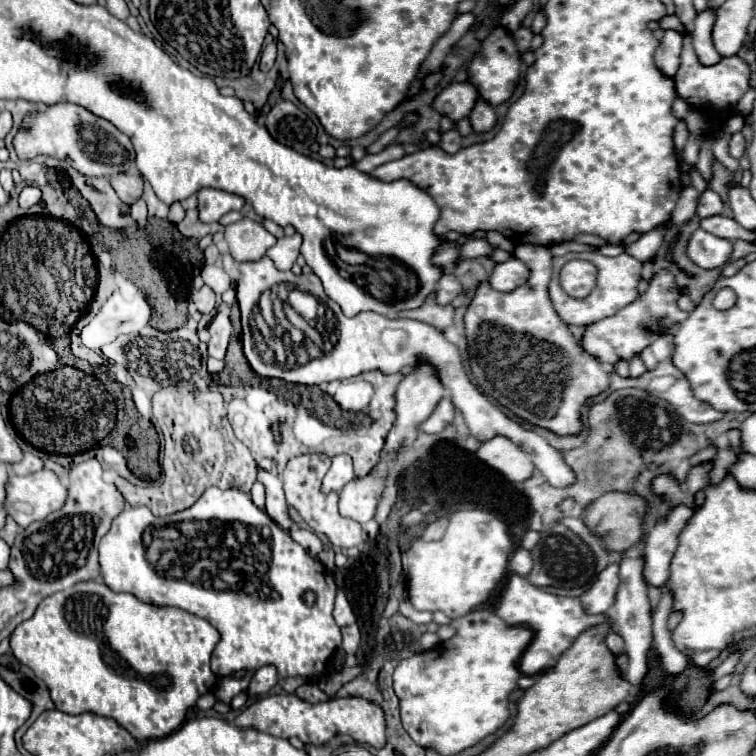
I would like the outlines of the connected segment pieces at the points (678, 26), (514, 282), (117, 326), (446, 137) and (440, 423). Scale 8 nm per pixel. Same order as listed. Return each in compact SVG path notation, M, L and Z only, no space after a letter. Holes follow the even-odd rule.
M665 16L665 18L661 18L661 20L659 20L659 26L661 26L663 30L677 30L681 36L687 34L683 22L681 22L677 16Z
M509 258L507 262L495 266L489 284L499 292L513 292L527 280L527 276L529 276L529 268L521 260Z
M125 280L109 298L107 302L101 306L99 314L95 316L93 322L89 322L83 332L79 332L79 342L89 348L89 350L101 350L100 354L103 356L103 350L109 346L109 344L115 344L121 342L125 336L139 336L139 331L143 332L143 326L149 322L151 318L151 308L143 296L143 292L129 280Z
M453 128L453 130L447 130L447 132L443 132L439 146L441 146L445 152L449 152L449 154L455 154L455 152L461 148L461 134L459 134L455 128Z
M443 398L443 400L437 404L435 412L421 424L421 430L427 432L427 434L443 432L443 430L449 426L449 422L453 422L453 416L455 416L455 408L453 408L451 400L449 400L449 398ZM449 410L451 410L451 416L449 416Z

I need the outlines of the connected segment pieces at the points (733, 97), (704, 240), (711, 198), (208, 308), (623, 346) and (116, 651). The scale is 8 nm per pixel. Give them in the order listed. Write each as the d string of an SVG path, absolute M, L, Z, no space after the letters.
M687 34L683 40L681 68L679 68L677 78L675 78L675 88L677 88L679 98L695 104L697 108L703 108L711 118L719 118L719 116L725 116L729 110L733 110L737 100L749 90L749 74L751 74L749 66L739 56L723 58L715 66L699 64L697 54L691 46L691 34Z
M697 228L691 234L685 252L687 252L689 260L701 268L721 268L729 260L733 246L729 240L717 238L713 234Z
M705 190L701 196L699 196L699 206L697 206L697 216L699 218L709 218L709 216L715 216L715 214L721 214L723 212L723 202L721 198L713 192L713 190Z
M203 286L199 290L199 296L197 296L195 304L197 304L197 310L201 314L211 314L215 310L215 294L213 294L213 290L207 288L207 286Z
M661 270L657 276L653 276L649 280L649 288L645 294L641 294L635 302L629 304L629 308L621 310L619 316L611 316L605 318L597 324L591 324L585 328L581 346L595 356L601 362L607 364L615 364L617 360L625 358L631 360L633 354L641 354L641 350L645 346L649 346L655 336L661 336L663 332L669 332L673 324L683 322L687 318L687 312L677 308L677 298L679 298L679 290L675 288L675 280L667 270Z
M103 580L79 582L47 596L35 616L19 624L11 634L15 658L47 684L57 710L67 714L91 712L113 718L139 742L157 740L175 732L197 698L213 690L217 678L209 668L209 658L217 642L219 632L207 620L173 606L143 602L129 592L115 594Z

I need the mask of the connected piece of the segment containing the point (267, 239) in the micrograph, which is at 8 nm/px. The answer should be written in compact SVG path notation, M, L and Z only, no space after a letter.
M241 218L235 224L229 224L225 228L225 240L229 244L231 256L237 262L247 260L259 260L265 256L267 248L271 248L277 238L265 230L265 226L259 220Z

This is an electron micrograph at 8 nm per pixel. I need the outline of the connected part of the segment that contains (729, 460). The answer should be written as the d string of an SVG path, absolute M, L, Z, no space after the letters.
M729 448L719 450L719 452L717 452L717 456L715 456L715 460L713 460L711 482L713 482L713 484L721 482L721 478L731 470L731 464L733 464L733 462L737 462L737 458L735 458L735 454L733 454Z

